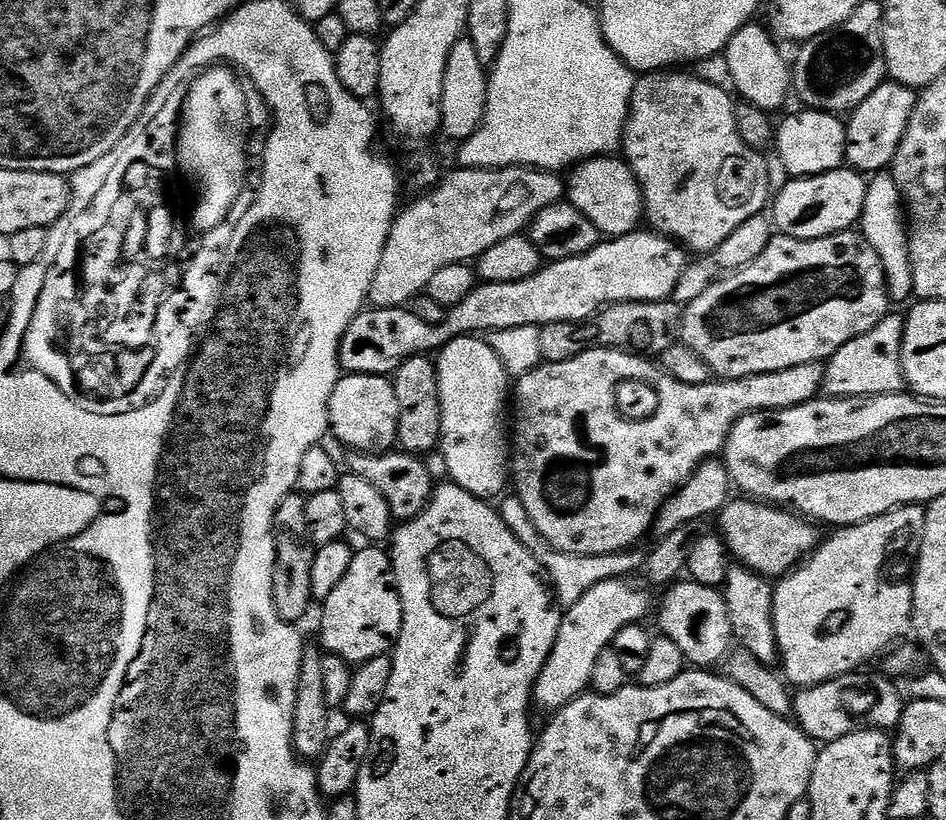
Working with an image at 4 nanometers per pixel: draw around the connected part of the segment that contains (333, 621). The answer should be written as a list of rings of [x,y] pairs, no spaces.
[[[364,546],[353,555],[350,562],[350,570],[342,577],[342,582],[334,588],[330,598],[322,601],[324,617],[320,620],[320,640],[325,653],[333,656],[341,656],[353,666],[365,664],[371,656],[384,654],[393,647],[394,641],[402,630],[402,602],[396,589],[396,581],[392,575],[392,558],[387,551],[380,546]]]

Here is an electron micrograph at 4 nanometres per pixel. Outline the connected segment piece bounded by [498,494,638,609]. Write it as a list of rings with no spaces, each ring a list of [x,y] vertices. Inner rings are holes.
[[[515,494],[508,495],[505,495],[499,501],[501,504],[498,504],[498,511],[502,522],[506,522],[509,530],[532,551],[534,558],[540,563],[540,567],[550,577],[550,584],[554,589],[555,599],[565,609],[574,606],[574,602],[578,602],[578,598],[582,598],[582,594],[586,594],[586,590],[598,586],[598,582],[627,577],[629,575],[627,572],[632,572],[635,568],[637,571],[638,556],[636,560],[635,555],[637,553],[632,550],[614,556],[578,556],[567,552],[557,552],[555,548],[549,546],[540,537],[540,531],[536,529],[534,522],[530,520],[530,514],[526,512],[526,506],[522,506],[519,496]]]

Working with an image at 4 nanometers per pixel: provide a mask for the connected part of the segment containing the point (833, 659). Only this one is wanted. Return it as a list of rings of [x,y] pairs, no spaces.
[[[905,504],[861,524],[849,524],[846,528],[833,531],[833,536],[825,544],[823,541],[815,552],[775,585],[772,625],[778,660],[781,665],[784,663],[782,675],[789,685],[797,689],[812,688],[823,680],[835,680],[837,676],[855,673],[879,652],[886,651],[904,631],[909,631],[912,586],[906,577],[920,554],[924,513],[925,509],[919,504]]]

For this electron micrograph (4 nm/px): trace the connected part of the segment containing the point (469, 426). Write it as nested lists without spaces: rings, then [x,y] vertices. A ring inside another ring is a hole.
[[[473,334],[450,340],[440,349],[436,360],[436,373],[442,414],[439,451],[443,452],[446,458],[451,483],[462,486],[462,490],[481,499],[493,498],[492,496],[496,495],[499,497],[506,490],[504,488],[507,480],[508,483],[510,480],[510,438],[509,435],[508,438],[506,436],[504,424],[506,398],[508,396],[509,399],[510,396],[510,374],[507,368],[498,358],[491,343]]]

